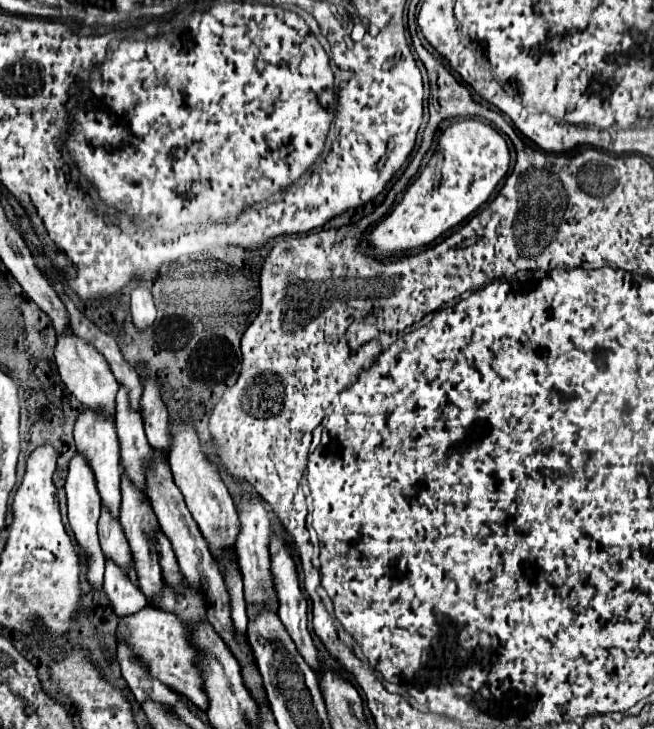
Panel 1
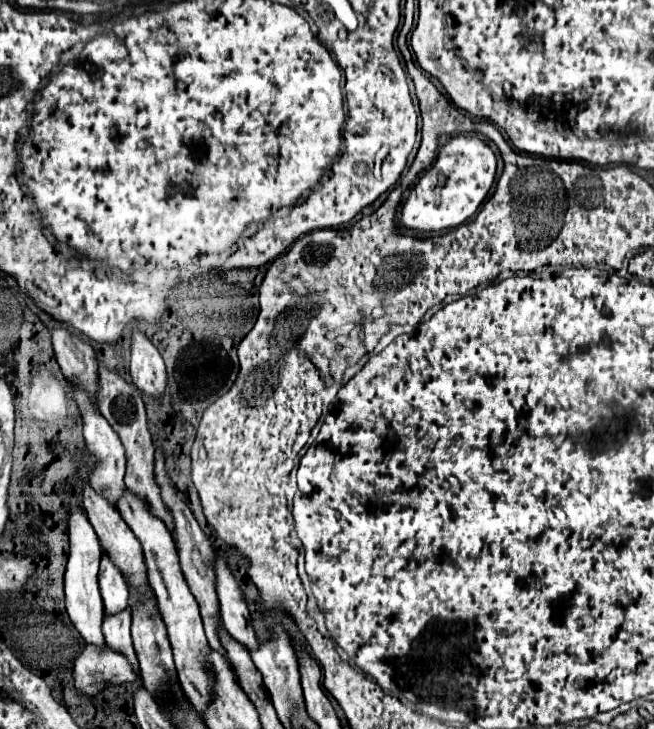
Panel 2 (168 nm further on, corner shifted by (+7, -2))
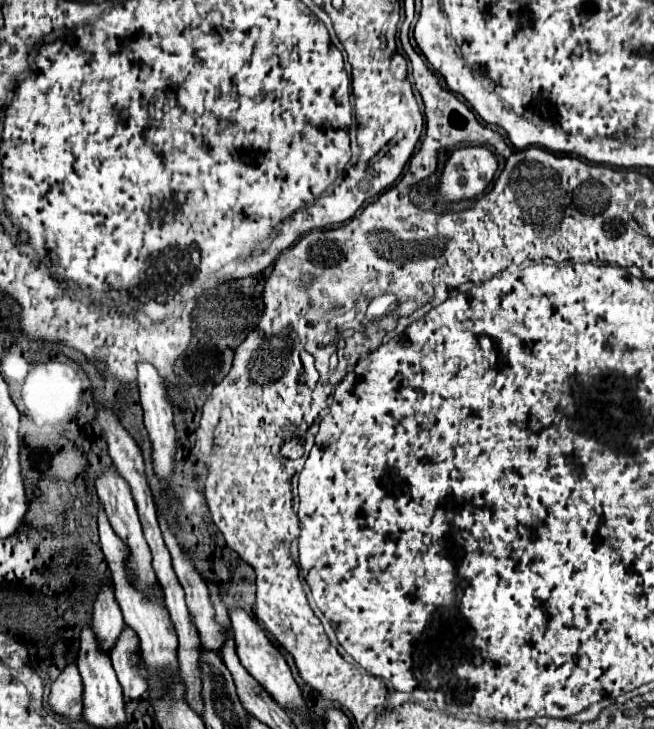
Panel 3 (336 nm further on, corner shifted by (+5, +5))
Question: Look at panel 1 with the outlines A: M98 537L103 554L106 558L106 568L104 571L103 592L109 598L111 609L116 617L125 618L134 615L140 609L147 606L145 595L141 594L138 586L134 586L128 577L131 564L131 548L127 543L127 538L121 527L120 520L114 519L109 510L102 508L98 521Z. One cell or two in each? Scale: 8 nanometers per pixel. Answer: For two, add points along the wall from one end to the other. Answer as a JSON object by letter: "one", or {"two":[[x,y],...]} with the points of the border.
{"A":{"two":[[106,559],[111,559],[127,574]]}}

